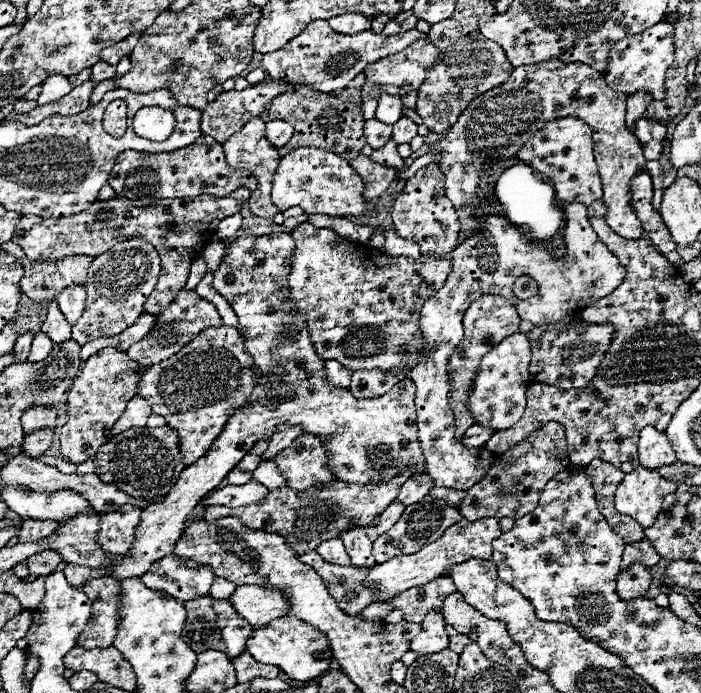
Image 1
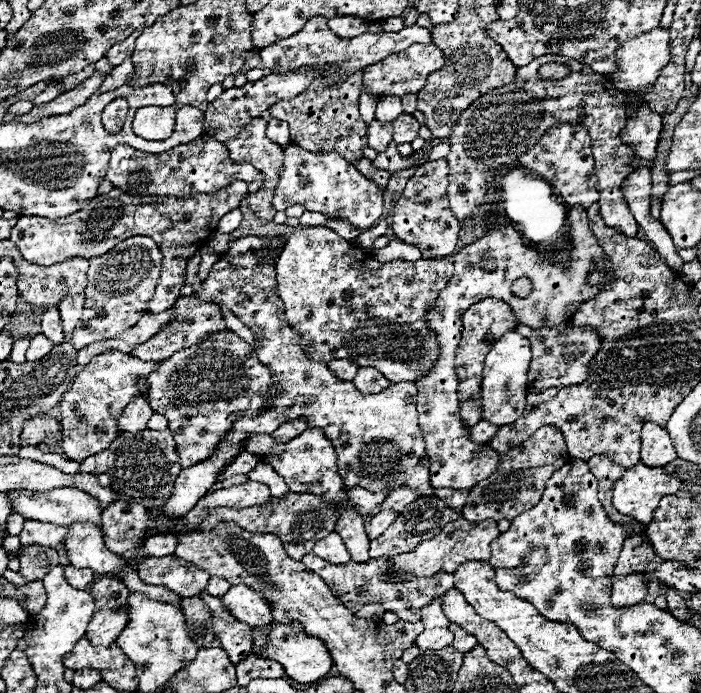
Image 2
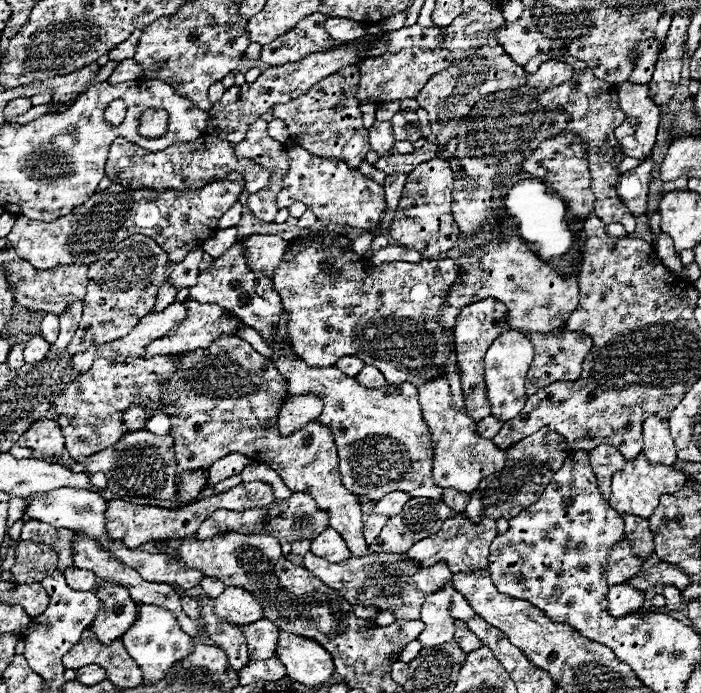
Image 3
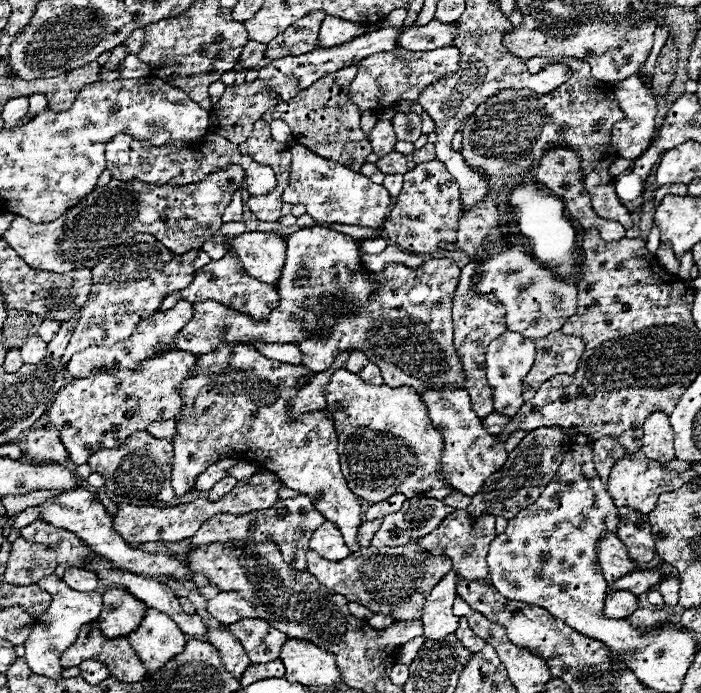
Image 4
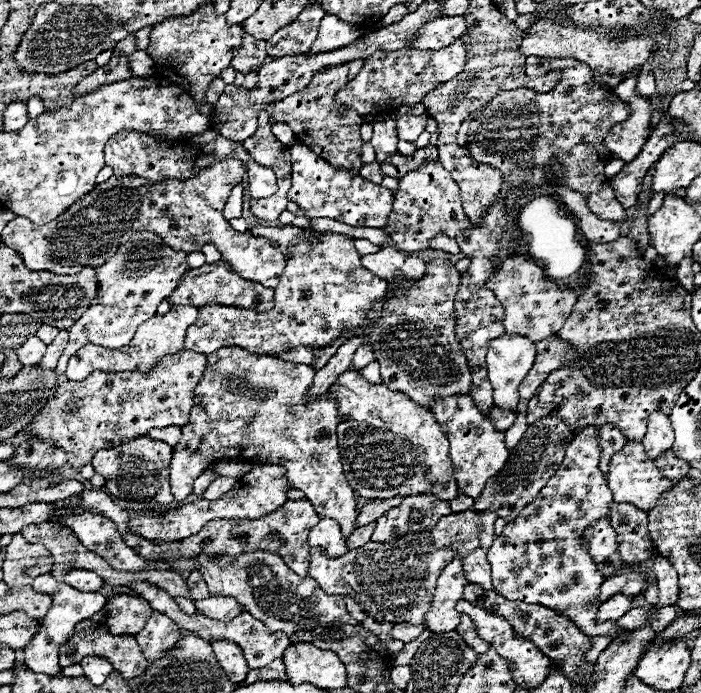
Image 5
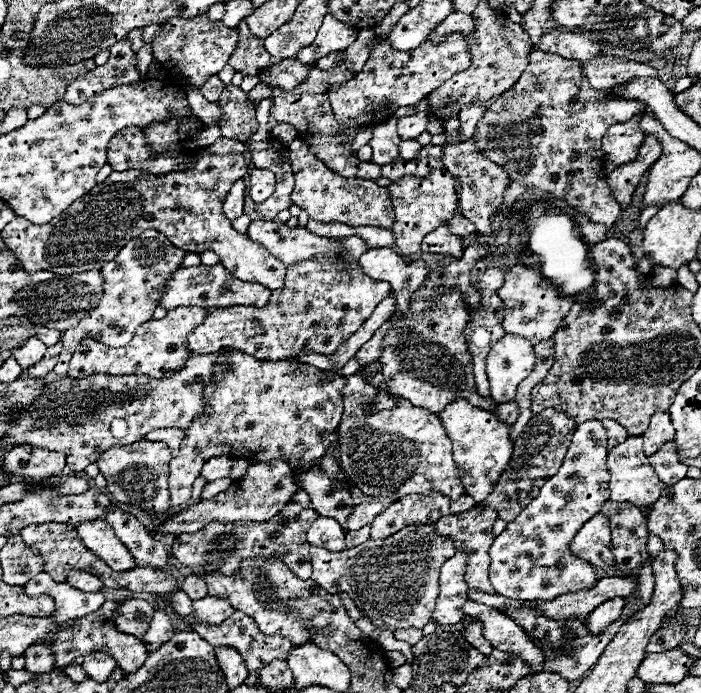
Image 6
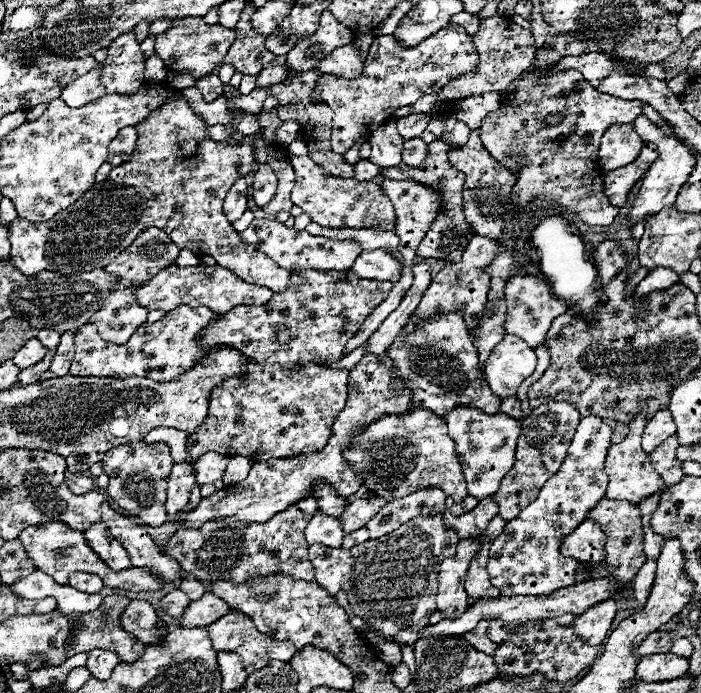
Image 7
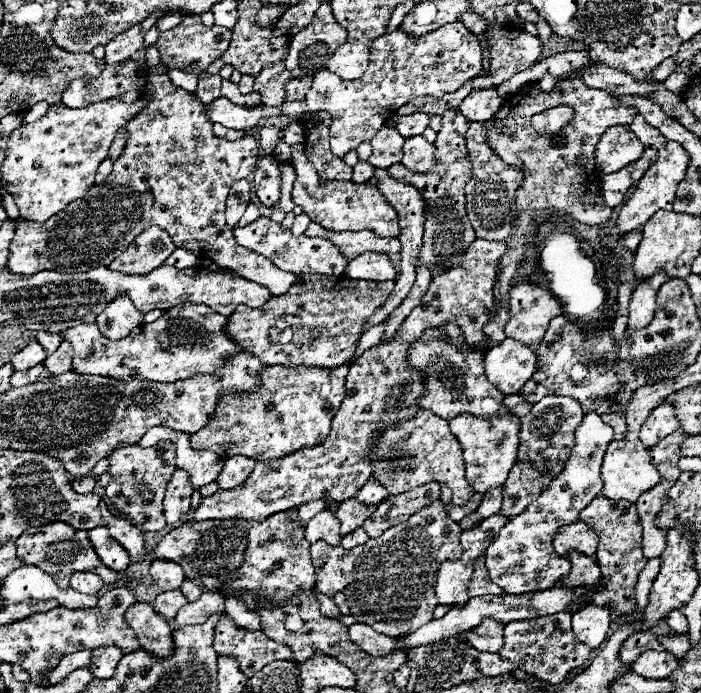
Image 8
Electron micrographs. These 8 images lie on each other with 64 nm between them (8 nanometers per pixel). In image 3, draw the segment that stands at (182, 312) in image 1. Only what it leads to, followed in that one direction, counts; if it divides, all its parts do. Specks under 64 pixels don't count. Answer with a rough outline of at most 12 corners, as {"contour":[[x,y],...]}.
{"contour":[[184,300],[186,318],[146,346],[144,358],[208,348],[236,334],[218,304]]}

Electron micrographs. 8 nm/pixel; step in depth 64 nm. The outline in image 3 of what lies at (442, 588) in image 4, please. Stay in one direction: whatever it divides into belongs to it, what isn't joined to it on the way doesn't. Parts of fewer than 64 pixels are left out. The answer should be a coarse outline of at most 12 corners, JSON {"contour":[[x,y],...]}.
{"contour":[[454,588],[434,592],[422,604],[424,648],[454,636],[448,604]]}

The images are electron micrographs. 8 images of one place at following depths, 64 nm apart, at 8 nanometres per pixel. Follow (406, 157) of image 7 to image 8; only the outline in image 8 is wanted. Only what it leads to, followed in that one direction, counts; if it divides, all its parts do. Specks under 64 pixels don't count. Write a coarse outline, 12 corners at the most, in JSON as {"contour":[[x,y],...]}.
{"contour":[[422,136],[404,144],[402,164],[426,172],[434,162],[434,144]]}

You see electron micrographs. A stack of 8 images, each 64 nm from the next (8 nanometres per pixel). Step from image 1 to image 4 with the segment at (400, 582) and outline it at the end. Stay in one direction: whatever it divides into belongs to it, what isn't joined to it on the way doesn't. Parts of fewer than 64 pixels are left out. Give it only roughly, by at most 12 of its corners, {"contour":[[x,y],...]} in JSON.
{"contour":[[458,510],[418,542],[468,580],[488,580],[494,516]]}

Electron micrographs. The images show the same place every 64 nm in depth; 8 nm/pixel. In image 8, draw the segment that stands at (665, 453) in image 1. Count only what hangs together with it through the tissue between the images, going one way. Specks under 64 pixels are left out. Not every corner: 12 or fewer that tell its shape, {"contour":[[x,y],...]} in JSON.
{"contour":[[672,404],[654,408],[642,424],[646,448],[680,428]]}

